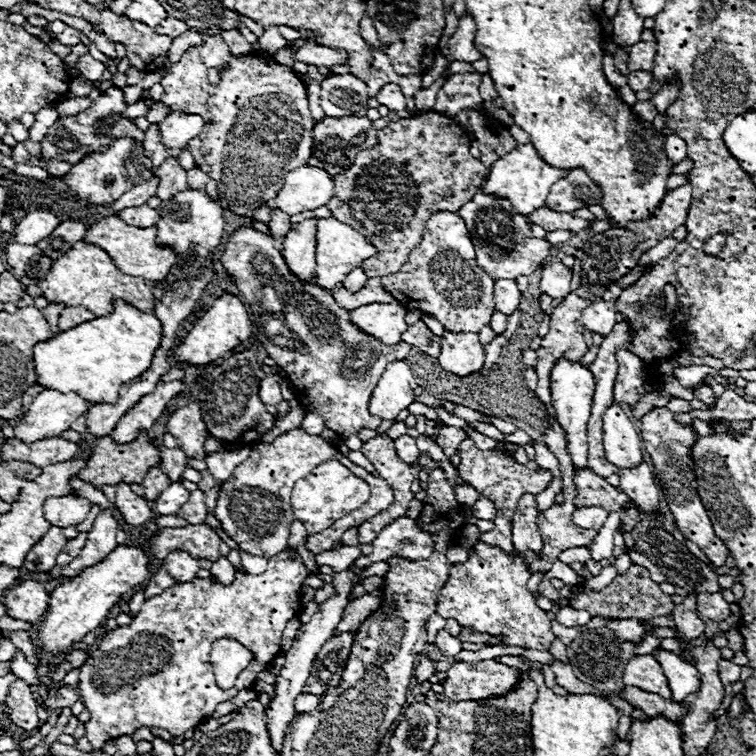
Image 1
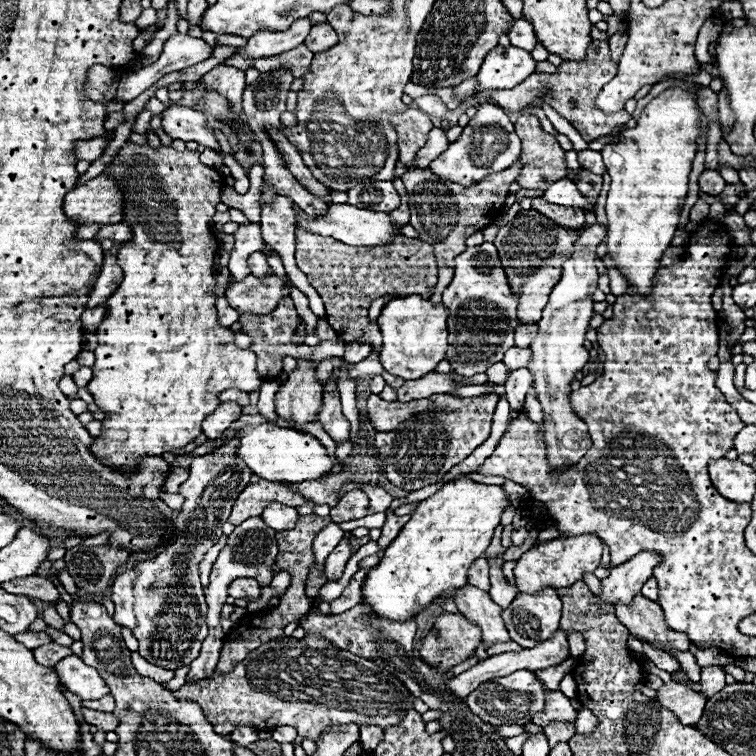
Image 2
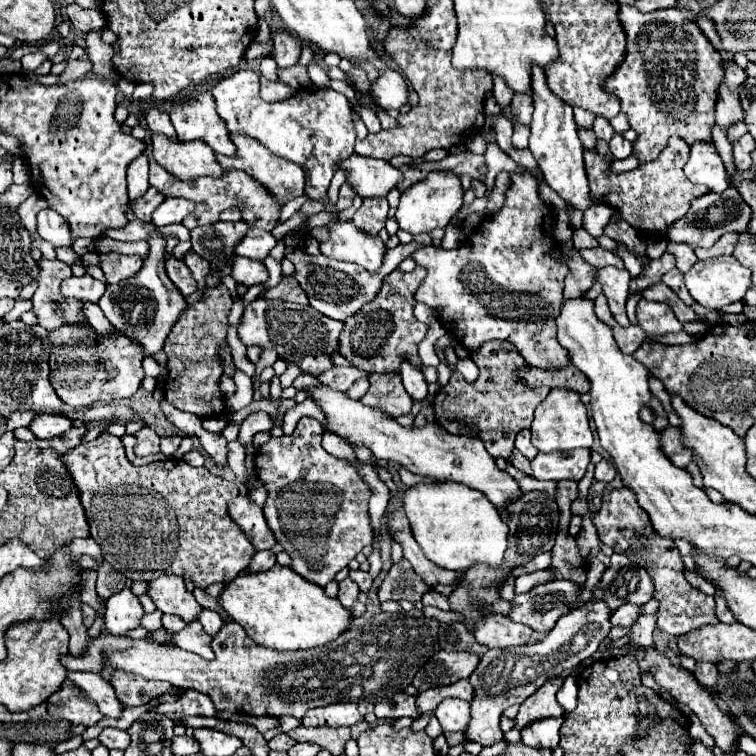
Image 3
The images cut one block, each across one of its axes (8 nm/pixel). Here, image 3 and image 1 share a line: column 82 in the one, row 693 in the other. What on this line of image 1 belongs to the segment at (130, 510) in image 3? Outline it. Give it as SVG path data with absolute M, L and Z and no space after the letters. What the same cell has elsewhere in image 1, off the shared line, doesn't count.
M496 660L484 662L454 662L442 682L444 696L454 702L484 700L490 696L504 696L520 680L520 670L500 664Z

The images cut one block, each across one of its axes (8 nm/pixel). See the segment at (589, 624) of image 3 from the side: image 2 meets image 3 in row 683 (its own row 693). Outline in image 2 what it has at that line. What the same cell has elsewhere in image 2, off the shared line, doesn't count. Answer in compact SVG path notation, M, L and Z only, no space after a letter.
M518 670L510 676L486 680L466 698L466 702L472 708L472 712L476 712L476 716L480 716L482 720L488 720L494 726L504 726L504 724L522 726L532 720L532 714L544 710L546 706L544 694L546 694L546 686L536 678L532 670Z

